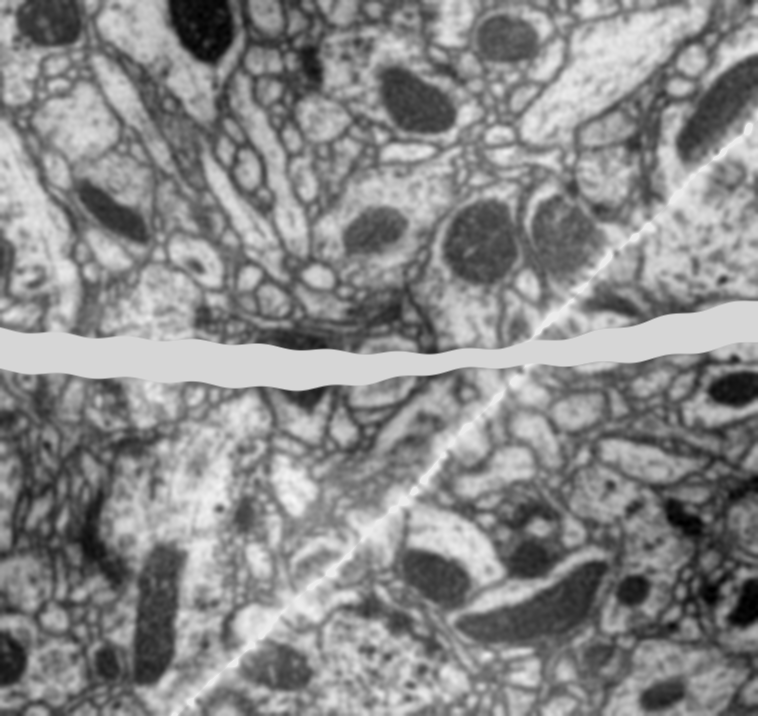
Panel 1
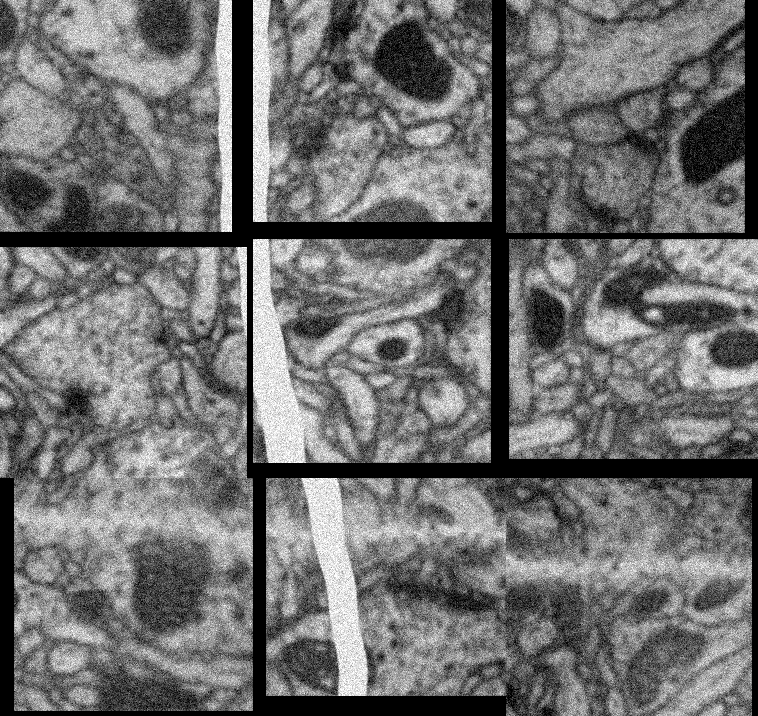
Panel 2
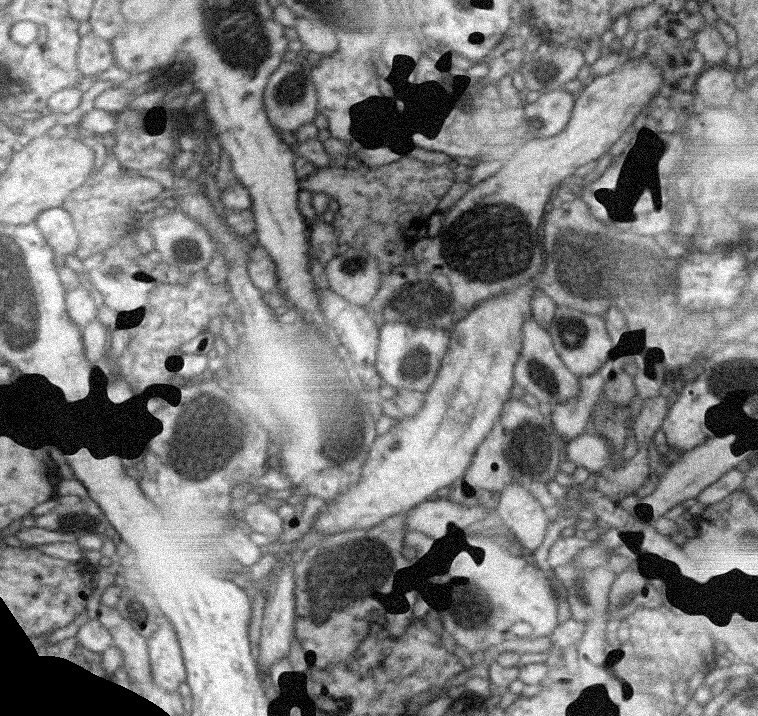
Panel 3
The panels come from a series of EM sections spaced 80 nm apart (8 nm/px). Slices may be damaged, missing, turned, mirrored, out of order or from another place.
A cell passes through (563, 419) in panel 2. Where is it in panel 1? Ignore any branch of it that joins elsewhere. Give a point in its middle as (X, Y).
(514, 462)

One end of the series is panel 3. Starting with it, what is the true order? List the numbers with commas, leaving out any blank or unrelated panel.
3, 1, 2

